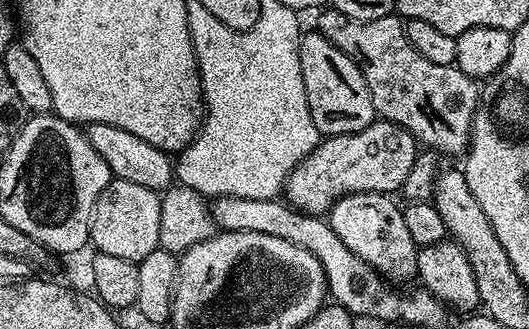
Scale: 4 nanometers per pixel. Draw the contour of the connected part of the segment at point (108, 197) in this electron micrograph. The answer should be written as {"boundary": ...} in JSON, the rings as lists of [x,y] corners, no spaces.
{"boundary":[[[110,178],[107,189],[99,193],[99,201],[95,201],[95,209],[89,222],[89,238],[97,251],[111,253],[111,257],[123,257],[132,263],[140,263],[147,253],[158,250],[159,213],[161,212],[161,195],[151,189],[143,189],[143,185],[135,185],[132,181]]]}

